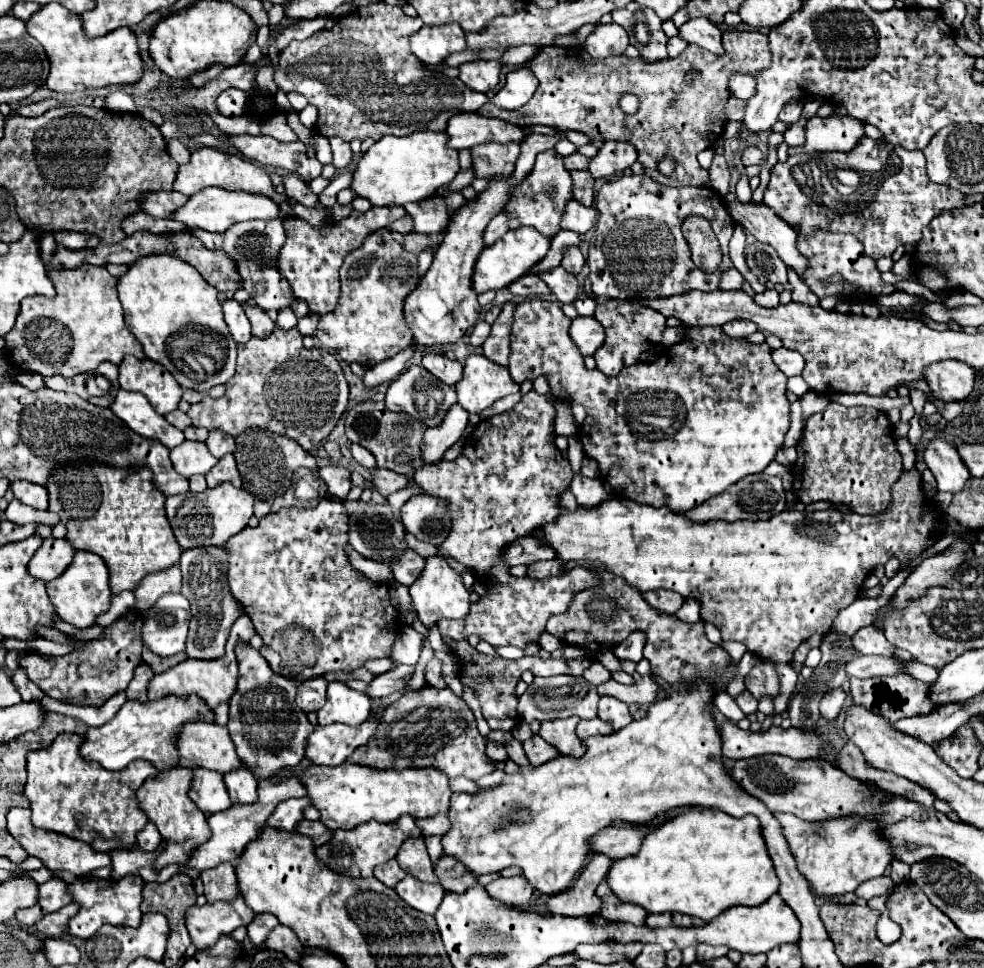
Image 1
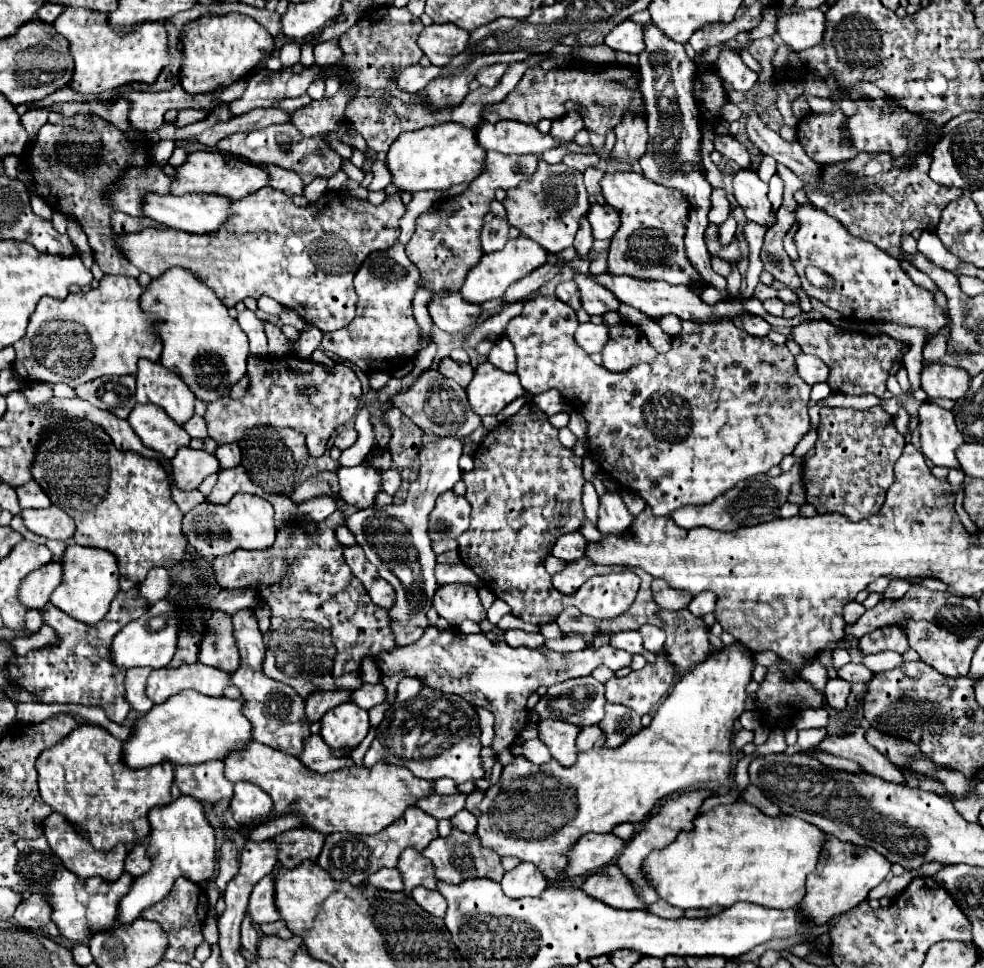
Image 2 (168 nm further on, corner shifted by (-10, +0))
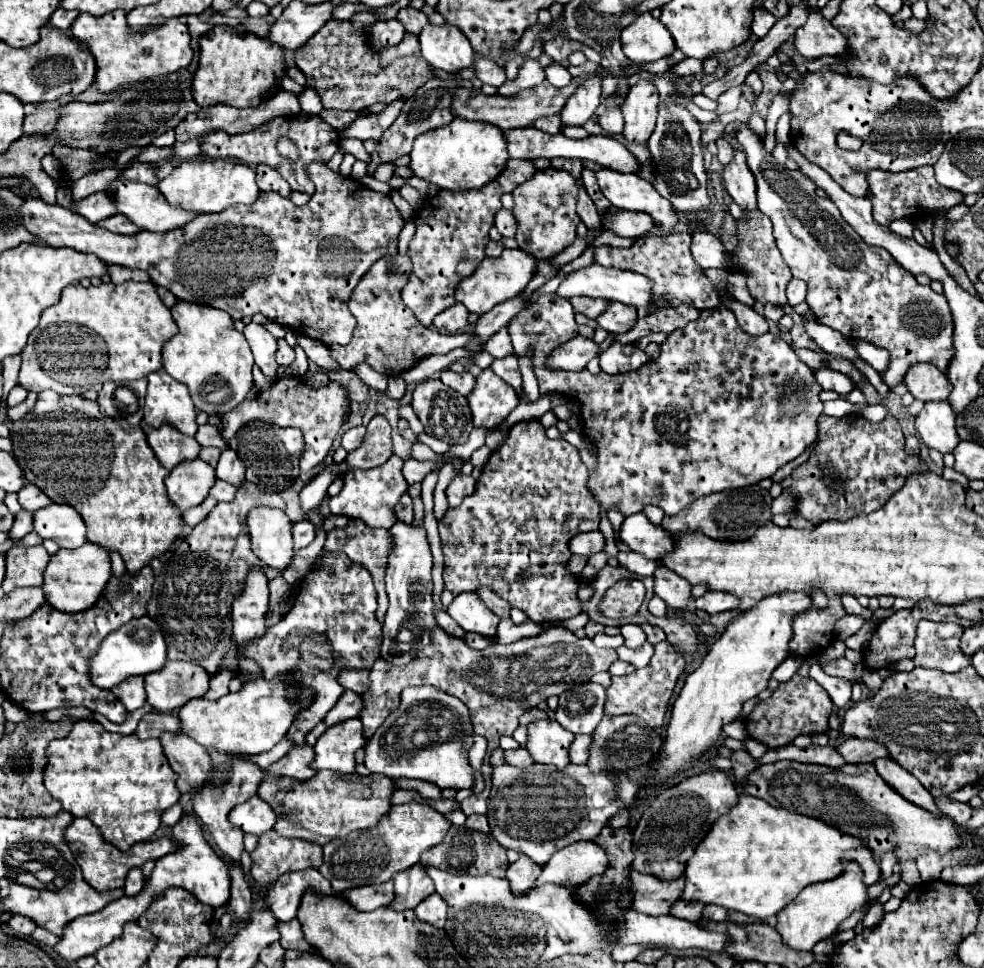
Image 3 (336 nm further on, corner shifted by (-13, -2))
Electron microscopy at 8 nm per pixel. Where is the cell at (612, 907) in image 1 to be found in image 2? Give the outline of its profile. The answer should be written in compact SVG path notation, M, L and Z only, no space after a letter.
M694 789L694 791L686 791L686 793L680 793L678 797L672 797L672 799L662 801L662 805L650 815L650 819L644 823L644 827L628 841L628 845L624 847L622 855L618 857L618 865L620 865L622 873L632 881L632 885L634 885L638 897L642 897L646 905L654 903L654 901L658 899L658 893L656 893L656 889L650 885L650 881L646 879L646 875L642 873L642 863L644 863L644 859L650 855L650 851L654 851L654 849L664 849L666 845L670 845L670 843L678 837L678 833L694 829L692 823L694 823L698 811L700 811L704 799L710 797L710 795L714 795L710 789Z

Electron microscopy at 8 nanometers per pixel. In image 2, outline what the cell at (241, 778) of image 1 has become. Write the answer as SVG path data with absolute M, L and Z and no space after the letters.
M236 783L230 811L234 821L238 821L240 825L254 825L256 821L260 823L268 819L268 815L272 813L272 799L252 783Z

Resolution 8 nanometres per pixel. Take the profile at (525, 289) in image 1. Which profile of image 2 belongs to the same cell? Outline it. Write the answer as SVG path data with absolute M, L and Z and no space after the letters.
M568 281L568 283L562 283L556 287L556 297L564 303L568 303L574 311L578 311L582 307L582 299L580 299L580 291L576 287L574 281Z

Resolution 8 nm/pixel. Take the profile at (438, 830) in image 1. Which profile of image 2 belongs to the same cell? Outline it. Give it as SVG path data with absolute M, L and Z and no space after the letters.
M466 809L460 811L460 813L456 813L456 817L452 817L452 823L454 823L456 829L462 829L464 833L474 833L476 825L478 825L476 817L470 811L466 811Z

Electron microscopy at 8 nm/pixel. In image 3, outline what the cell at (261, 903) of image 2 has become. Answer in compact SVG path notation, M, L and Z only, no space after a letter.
M303 869L281 875L273 885L269 885L267 893L263 895L263 903L277 917L277 921L291 921L295 919L297 907L307 889L319 891L319 895L333 893L331 885L317 869Z

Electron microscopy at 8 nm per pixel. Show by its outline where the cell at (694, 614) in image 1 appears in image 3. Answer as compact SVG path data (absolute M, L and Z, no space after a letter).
M709 591L703 597L697 597L695 599L695 607L707 611L709 615L715 615L715 613L721 613L721 611L739 607L739 599L735 599L735 595L729 595L729 593Z

